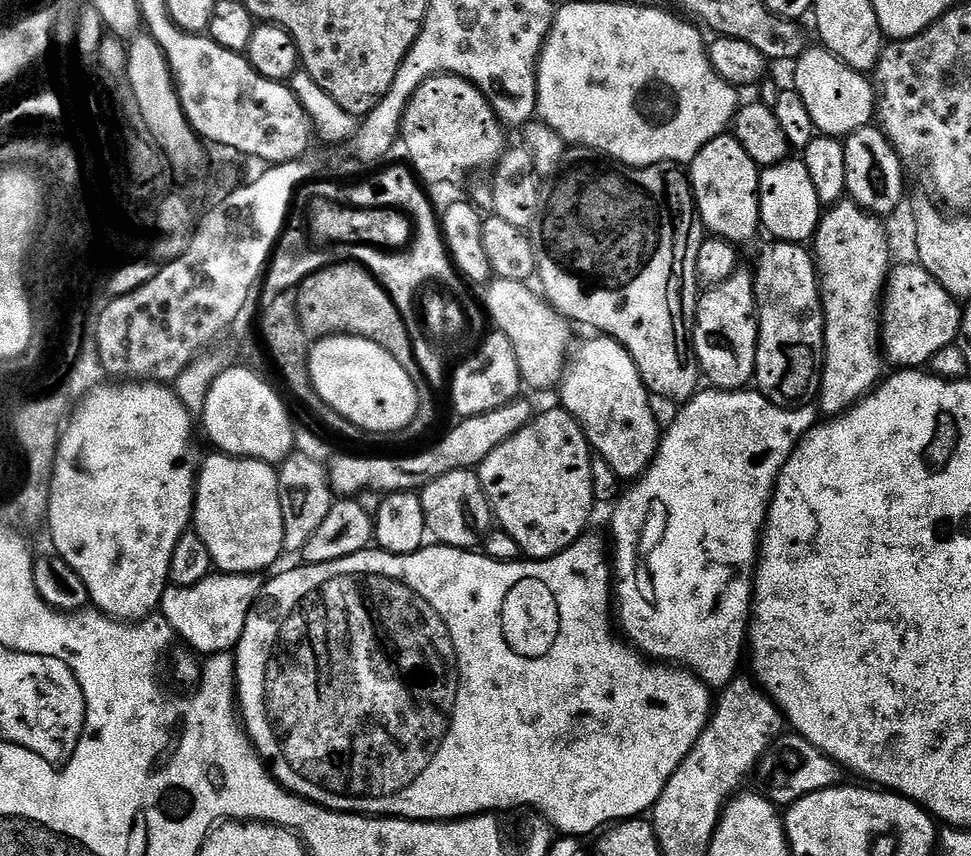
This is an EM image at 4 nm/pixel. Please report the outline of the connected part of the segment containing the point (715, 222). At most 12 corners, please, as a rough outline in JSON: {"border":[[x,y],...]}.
{"border":[[728,134],[696,151],[688,184],[713,237],[760,228],[758,168]]}

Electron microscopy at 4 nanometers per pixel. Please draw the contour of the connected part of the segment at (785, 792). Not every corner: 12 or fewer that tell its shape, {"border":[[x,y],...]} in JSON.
{"border":[[777,735],[754,772],[790,806],[841,783],[842,769],[802,735]]}

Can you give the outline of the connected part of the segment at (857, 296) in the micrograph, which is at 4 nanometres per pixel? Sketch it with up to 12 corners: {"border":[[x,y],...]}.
{"border":[[833,203],[812,252],[824,307],[820,408],[881,379],[881,221]]}

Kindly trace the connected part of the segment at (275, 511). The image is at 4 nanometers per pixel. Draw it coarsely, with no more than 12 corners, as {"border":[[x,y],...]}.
{"border":[[212,454],[194,532],[221,573],[284,552],[277,469]]}

